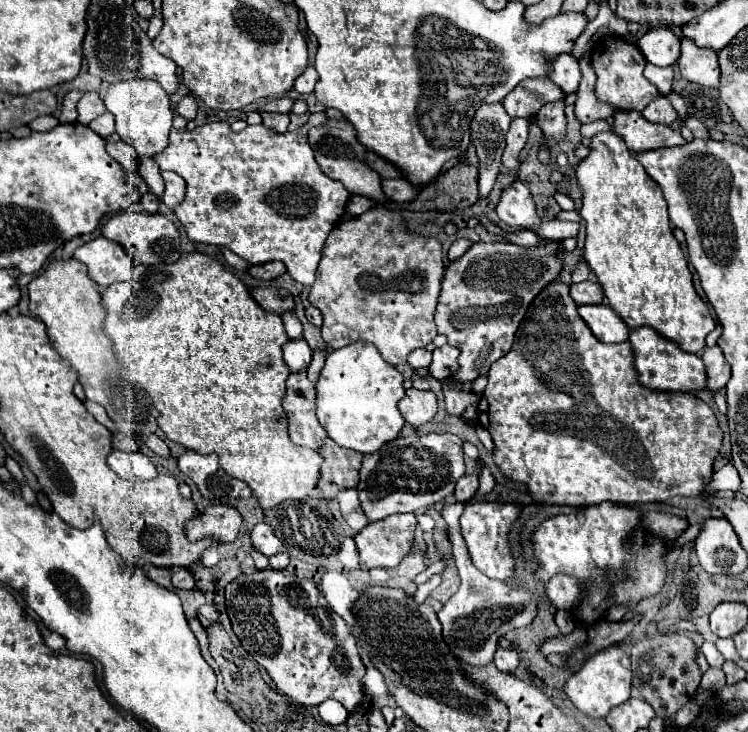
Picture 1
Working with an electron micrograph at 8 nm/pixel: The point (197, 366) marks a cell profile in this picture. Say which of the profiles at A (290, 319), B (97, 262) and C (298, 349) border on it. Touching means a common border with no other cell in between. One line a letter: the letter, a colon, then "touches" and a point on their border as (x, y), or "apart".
A: touches (284, 327)
B: touches (122, 281)
C: touches (283, 355)

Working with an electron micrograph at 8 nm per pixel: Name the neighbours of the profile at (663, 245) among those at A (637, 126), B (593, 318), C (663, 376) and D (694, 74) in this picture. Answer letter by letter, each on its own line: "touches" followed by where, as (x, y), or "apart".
A: touches (622, 141)
B: touches (618, 315)
C: touches (666, 339)
D: apart

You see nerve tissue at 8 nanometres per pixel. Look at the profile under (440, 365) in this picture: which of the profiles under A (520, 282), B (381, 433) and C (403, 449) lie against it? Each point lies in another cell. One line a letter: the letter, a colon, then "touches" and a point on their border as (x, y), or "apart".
A: touches (457, 359)
B: apart
C: apart

